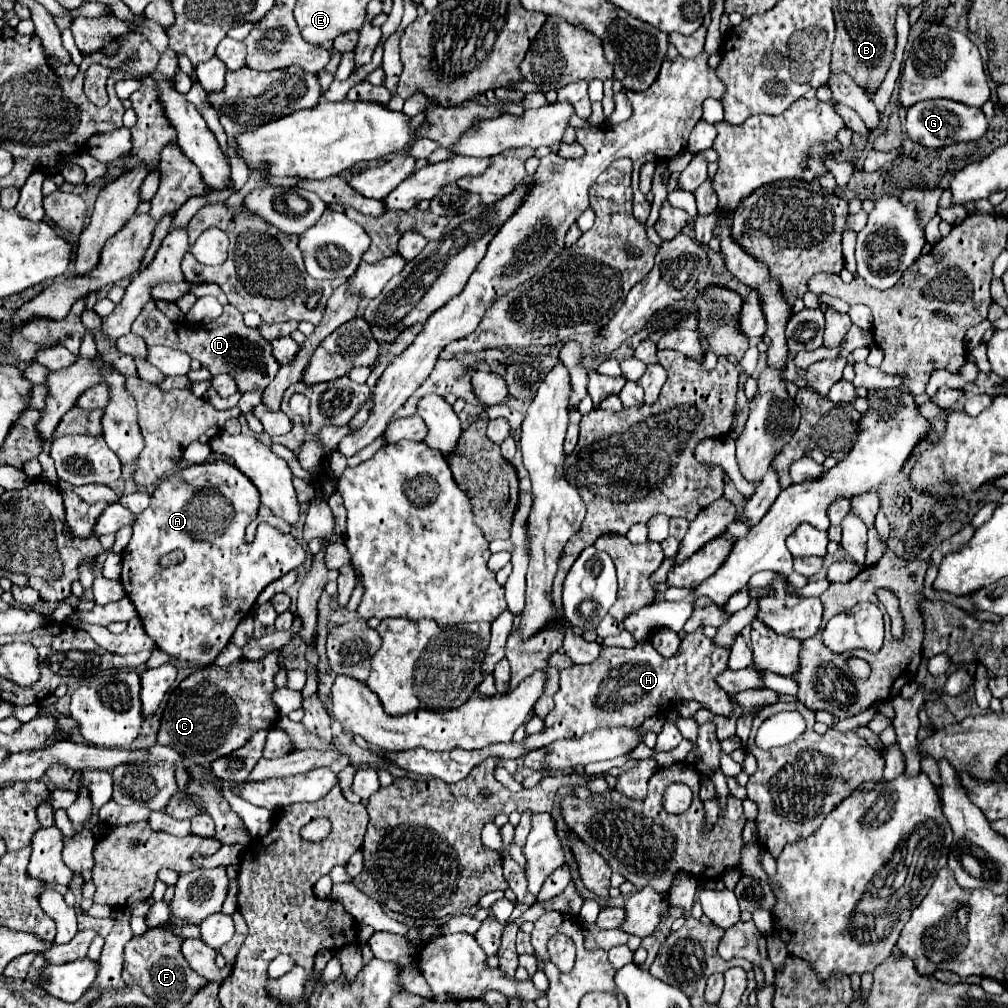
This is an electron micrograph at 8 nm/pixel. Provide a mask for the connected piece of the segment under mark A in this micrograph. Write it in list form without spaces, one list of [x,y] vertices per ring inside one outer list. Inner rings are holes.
[[[224,460],[188,466],[158,484],[150,506],[134,522],[134,534],[122,552],[120,578],[126,596],[136,606],[146,634],[154,640],[158,650],[178,660],[212,664],[230,642],[240,620],[250,614],[258,594],[270,582],[304,564],[306,554],[300,542],[292,534],[282,534],[268,524],[258,526],[256,540],[252,544],[244,542],[244,530],[258,516],[258,508],[260,494],[256,492],[256,486],[240,474],[236,466]],[[170,548],[180,548],[184,552],[184,560],[176,566],[160,568],[160,556],[170,552]]]

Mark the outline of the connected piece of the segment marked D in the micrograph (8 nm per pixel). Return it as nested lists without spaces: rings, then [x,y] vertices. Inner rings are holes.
[[[150,300],[142,308],[142,312],[136,318],[136,322],[132,324],[132,332],[138,334],[138,336],[142,336],[148,346],[162,344],[162,346],[186,352],[190,358],[196,358],[202,366],[206,366],[212,376],[216,376],[216,374],[230,374],[230,376],[234,376],[236,382],[238,382],[238,388],[242,392],[266,388],[270,384],[270,344],[264,338],[256,336],[256,334],[248,334],[248,326],[244,324],[242,314],[232,304],[226,304],[222,316],[216,318],[214,322],[210,322],[208,326],[196,326],[194,330],[190,330],[182,322],[168,320],[156,308],[154,300]],[[148,320],[154,320],[158,326],[154,330],[150,330],[146,326]],[[244,352],[248,352],[248,354],[254,356],[254,360],[252,360],[252,364],[248,368],[244,368]]]

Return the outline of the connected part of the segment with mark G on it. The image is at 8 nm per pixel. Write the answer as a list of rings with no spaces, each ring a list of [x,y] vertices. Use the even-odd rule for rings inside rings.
[[[926,100],[914,104],[906,112],[906,134],[912,142],[928,148],[938,150],[942,146],[952,146],[956,142],[970,142],[978,140],[986,134],[988,122],[980,108],[972,108],[966,104],[956,104],[952,100]]]

